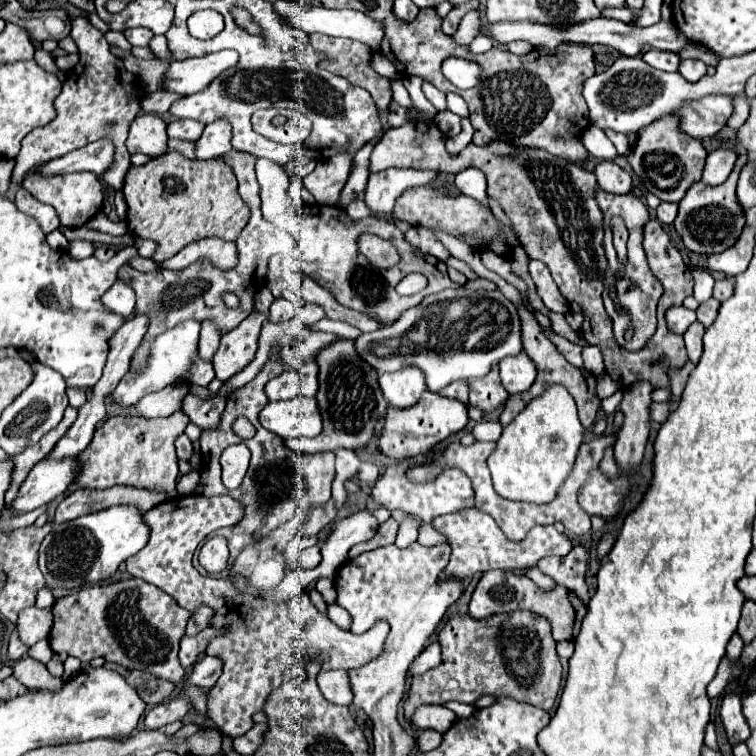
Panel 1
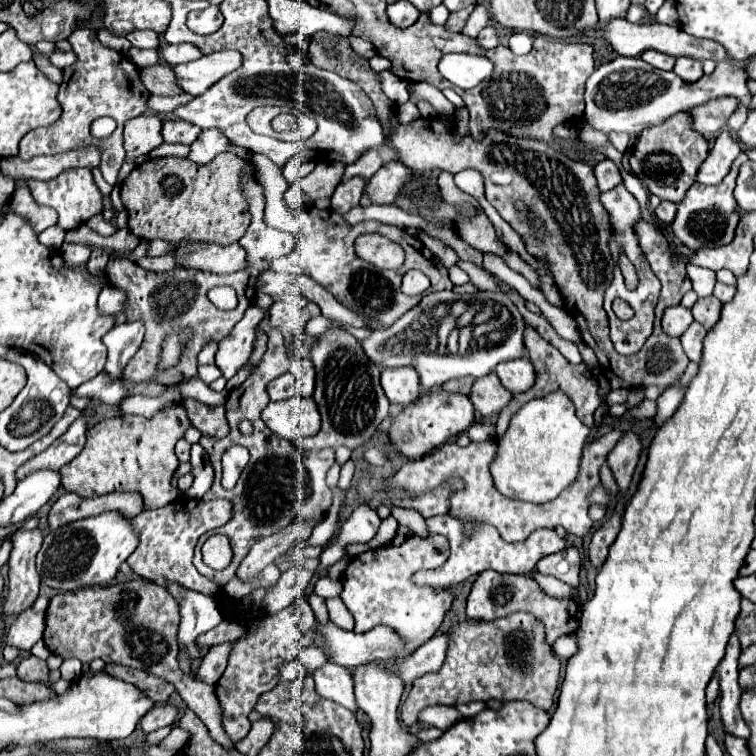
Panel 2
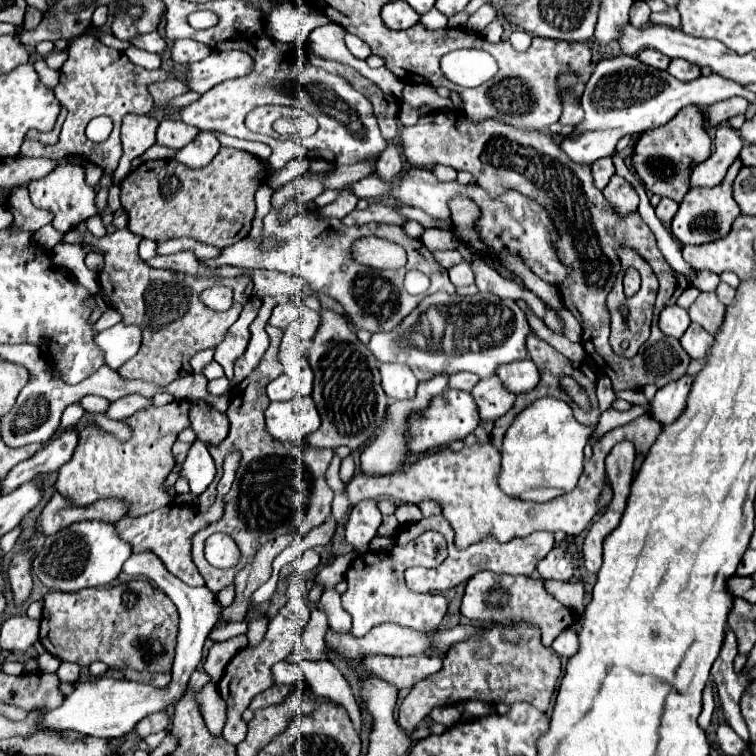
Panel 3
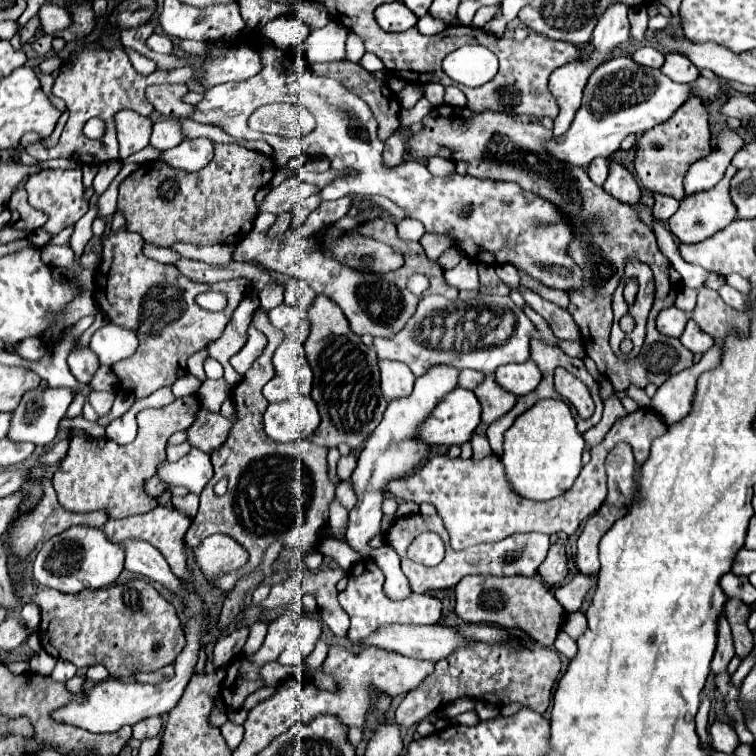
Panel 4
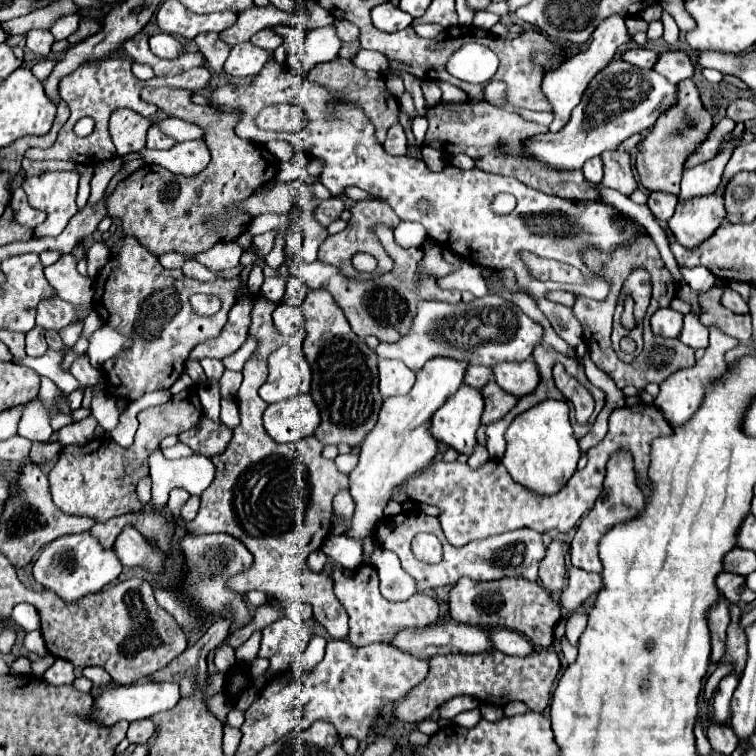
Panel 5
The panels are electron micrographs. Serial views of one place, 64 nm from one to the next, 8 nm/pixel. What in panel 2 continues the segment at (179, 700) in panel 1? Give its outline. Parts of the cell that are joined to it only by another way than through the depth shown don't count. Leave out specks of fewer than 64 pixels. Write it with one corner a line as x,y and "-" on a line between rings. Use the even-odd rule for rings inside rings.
154,706
152,712
148,712
142,720
140,720
140,728
144,734
150,734
158,728
164,728
164,726
170,726
178,716
178,710
174,706

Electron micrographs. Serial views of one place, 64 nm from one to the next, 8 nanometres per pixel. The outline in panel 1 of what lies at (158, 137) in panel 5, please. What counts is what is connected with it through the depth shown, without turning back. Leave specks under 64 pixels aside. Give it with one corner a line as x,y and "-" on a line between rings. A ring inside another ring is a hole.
176,120
168,124
168,138
178,138
178,140
190,140
196,142
202,134
204,126
198,124
196,120

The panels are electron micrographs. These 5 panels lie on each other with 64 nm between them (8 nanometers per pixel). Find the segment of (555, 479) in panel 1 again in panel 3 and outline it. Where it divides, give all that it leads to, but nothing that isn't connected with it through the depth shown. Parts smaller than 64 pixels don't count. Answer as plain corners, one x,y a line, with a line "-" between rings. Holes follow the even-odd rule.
603,375
603,378
598,378
596,386
596,395
599,403
600,413
604,412
612,405
616,399
615,392
613,390
611,382
608,381
608,377
-
540,398
530,404
512,426
506,430
502,444
502,472
498,476
500,488
514,498
530,502
548,502
570,492
584,464
584,446
595,426
582,426
572,416
572,408
564,400

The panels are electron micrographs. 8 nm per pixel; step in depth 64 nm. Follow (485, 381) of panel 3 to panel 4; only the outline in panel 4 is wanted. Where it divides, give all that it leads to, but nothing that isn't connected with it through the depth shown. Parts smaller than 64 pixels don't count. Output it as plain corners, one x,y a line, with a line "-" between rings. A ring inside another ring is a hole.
492,374
486,376
486,380
480,384
480,388
474,390
474,394
478,396
478,400
482,404
482,422
484,424
492,424
500,416
504,416
508,410
512,410
512,406
516,404
516,396
512,396
510,392
500,388

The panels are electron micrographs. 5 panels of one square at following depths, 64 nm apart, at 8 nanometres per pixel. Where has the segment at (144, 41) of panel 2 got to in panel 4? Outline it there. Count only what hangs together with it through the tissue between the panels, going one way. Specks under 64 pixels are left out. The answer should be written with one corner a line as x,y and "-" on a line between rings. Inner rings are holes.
152,34
152,36
146,40
146,44
148,44
150,50
160,52
160,54
172,54
172,50
174,50
172,40
170,40
168,36
164,36
164,34

